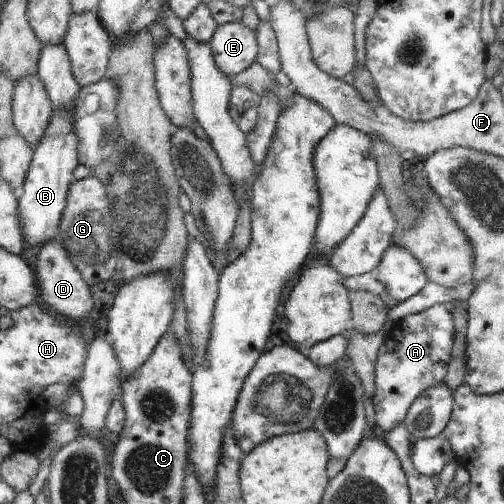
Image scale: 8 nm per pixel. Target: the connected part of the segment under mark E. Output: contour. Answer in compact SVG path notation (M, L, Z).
M240 22L218 25L209 44L218 68L227 77L252 67L257 59L256 38Z

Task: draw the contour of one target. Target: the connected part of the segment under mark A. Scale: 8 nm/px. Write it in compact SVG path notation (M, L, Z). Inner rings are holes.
M436 304L393 322L386 332L384 344L377 352L372 404L377 424L388 432L403 422L412 402L422 392L444 382L454 342L452 313L445 304Z

